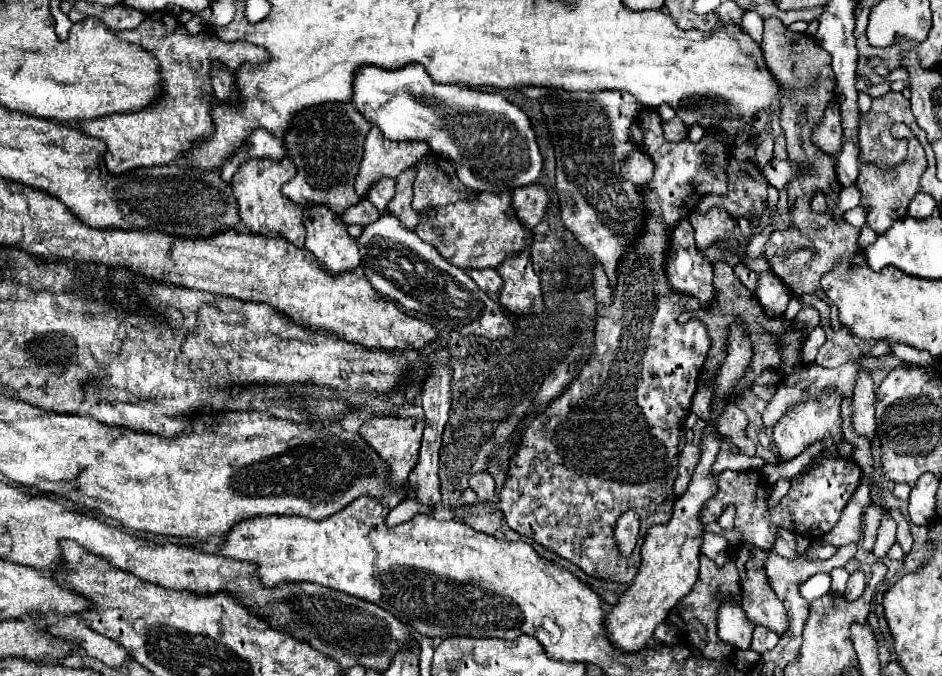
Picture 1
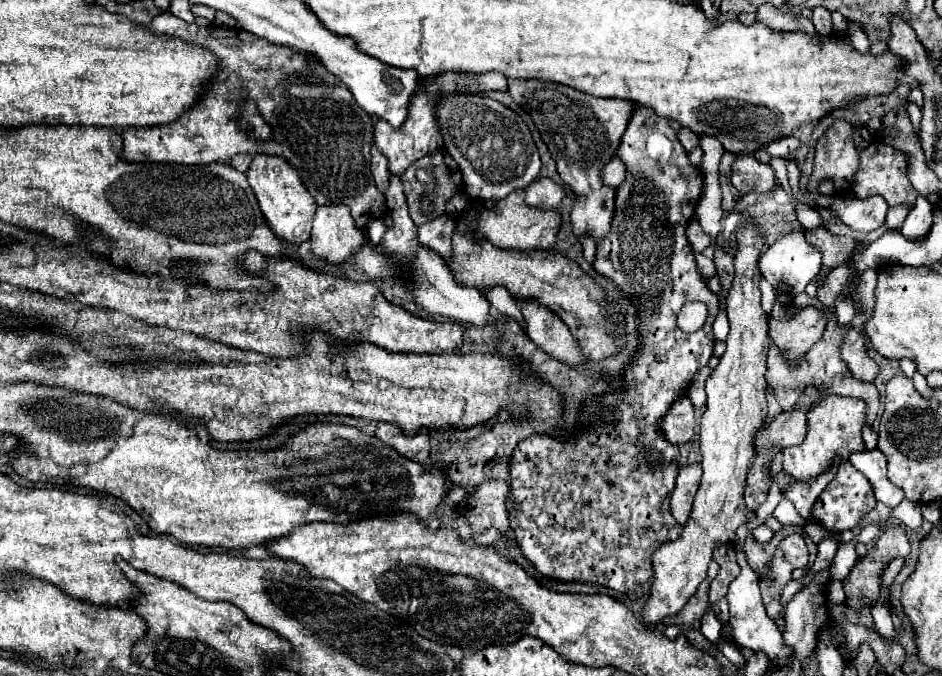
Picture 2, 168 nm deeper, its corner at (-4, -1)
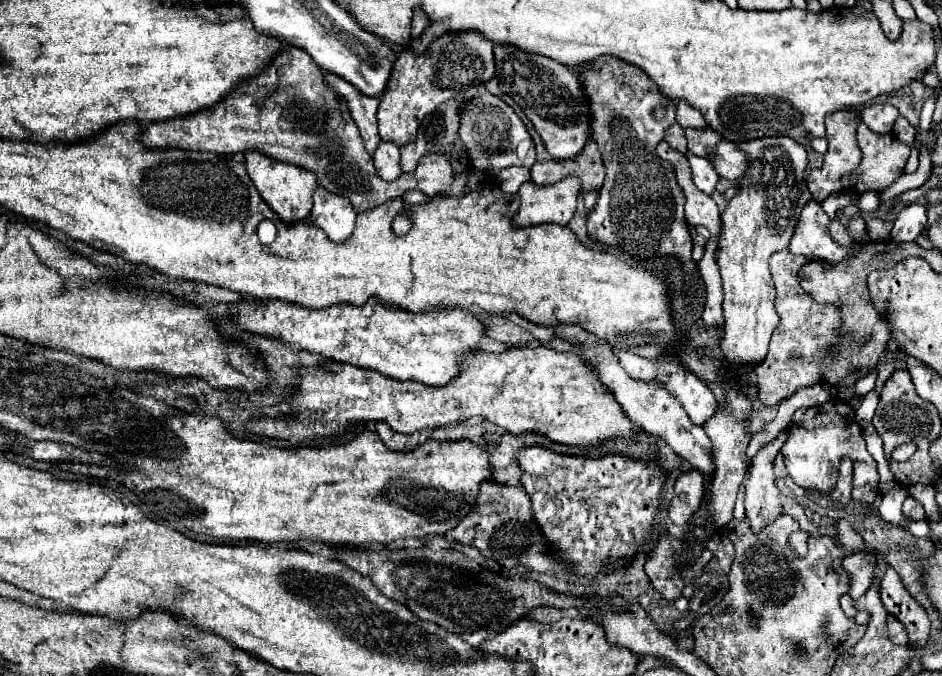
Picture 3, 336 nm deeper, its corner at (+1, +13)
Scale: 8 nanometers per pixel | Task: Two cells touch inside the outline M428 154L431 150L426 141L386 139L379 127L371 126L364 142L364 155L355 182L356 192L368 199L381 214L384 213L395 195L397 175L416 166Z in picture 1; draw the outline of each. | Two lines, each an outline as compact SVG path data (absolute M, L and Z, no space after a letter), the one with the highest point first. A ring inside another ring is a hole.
M371 126L364 142L364 155L355 182L356 192L365 198L367 188L372 183L383 177L395 179L402 171L416 166L422 159L427 158L428 154L431 154L431 150L426 141L386 139L379 127Z
M383 177L383 179L379 179L379 181L372 183L372 185L367 188L365 198L368 199L381 214L387 211L387 206L395 195L395 183L395 179Z

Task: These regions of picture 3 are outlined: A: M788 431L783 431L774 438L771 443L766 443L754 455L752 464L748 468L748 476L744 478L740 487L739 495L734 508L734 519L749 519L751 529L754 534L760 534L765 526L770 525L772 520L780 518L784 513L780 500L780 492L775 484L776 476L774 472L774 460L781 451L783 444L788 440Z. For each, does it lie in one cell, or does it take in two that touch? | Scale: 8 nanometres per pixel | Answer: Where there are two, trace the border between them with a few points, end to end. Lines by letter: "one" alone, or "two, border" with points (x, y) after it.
A: two, border (747, 476), (743, 493), (746, 518)

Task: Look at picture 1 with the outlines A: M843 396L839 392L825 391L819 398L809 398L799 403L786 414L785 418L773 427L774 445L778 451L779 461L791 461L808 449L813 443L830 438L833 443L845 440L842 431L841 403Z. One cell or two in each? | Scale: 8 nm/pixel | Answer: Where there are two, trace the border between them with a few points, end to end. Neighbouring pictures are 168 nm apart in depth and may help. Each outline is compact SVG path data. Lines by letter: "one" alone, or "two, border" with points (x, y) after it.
A: one

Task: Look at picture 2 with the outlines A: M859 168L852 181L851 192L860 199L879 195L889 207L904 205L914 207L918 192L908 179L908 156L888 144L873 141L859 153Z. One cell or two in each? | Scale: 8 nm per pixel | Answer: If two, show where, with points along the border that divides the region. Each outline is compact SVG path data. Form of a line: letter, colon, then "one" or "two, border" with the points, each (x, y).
A: one

